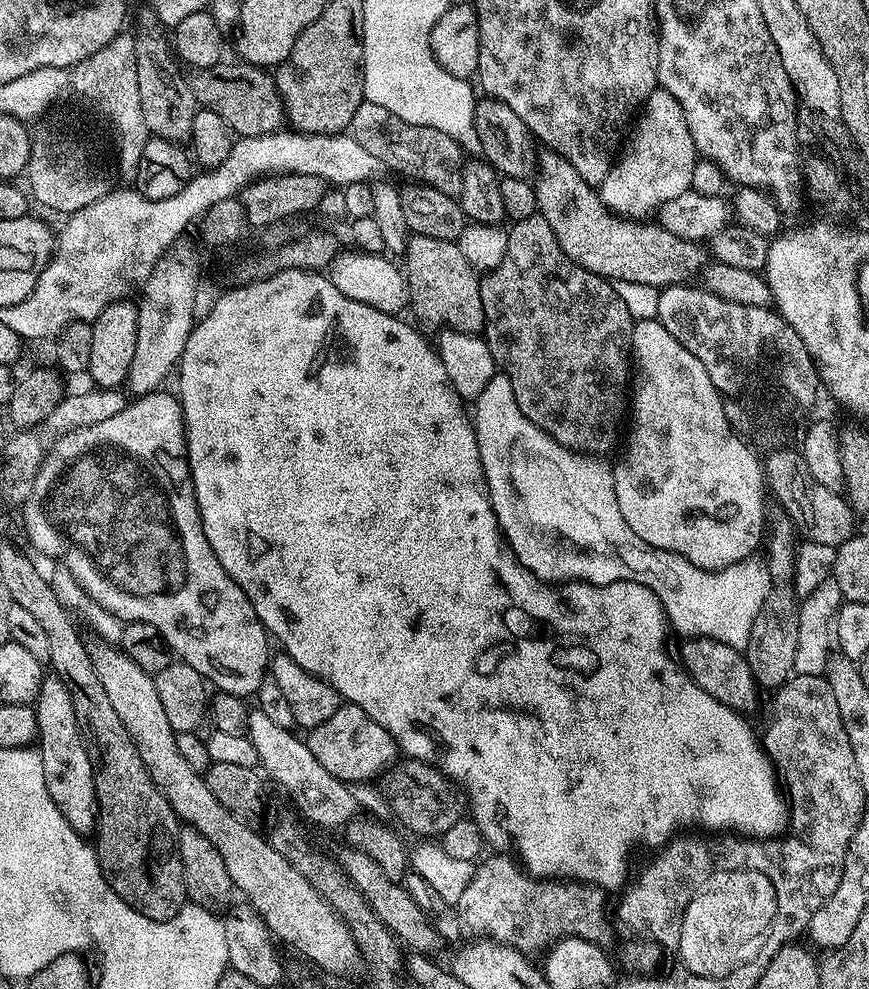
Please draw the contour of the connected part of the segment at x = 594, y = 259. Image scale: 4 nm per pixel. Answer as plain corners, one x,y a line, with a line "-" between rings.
541,151
538,156
540,181
535,181
536,206
539,215
550,222
558,246
576,264
609,281
625,280
644,288
663,290
684,286
701,275
709,263
703,243
678,238
663,226
652,222
635,222
611,214
600,201
600,193
556,152

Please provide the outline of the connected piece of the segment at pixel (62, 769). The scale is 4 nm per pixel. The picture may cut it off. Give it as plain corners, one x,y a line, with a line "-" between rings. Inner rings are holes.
55,674
45,675
36,695
34,707
36,709
36,740
42,758
42,774
46,778
46,790
54,802
54,806
58,806
62,818
66,818
66,822
70,822
70,826
76,832
81,834
95,833
96,787
94,786
94,760
90,755
85,733
82,731
76,717
74,702
70,702
70,690
66,690
66,682
62,682
62,678

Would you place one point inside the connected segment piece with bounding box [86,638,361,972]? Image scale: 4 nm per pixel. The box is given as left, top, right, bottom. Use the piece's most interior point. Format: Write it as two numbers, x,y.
292,910

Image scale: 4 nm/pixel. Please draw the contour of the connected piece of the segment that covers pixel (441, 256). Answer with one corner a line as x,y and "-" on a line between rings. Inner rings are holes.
409,235
402,262
410,308
411,311
416,311
418,319
459,332
479,333
483,329
481,277
476,269
466,262
457,241

